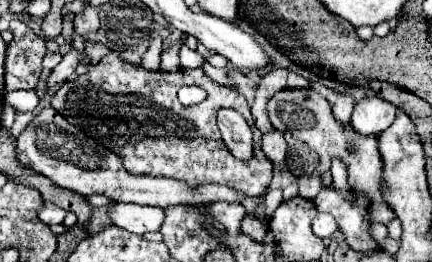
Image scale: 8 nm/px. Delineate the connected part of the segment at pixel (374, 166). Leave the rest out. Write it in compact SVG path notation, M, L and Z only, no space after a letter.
M312 88L280 90L278 94L274 94L268 100L266 108L270 114L270 122L274 124L276 130L280 130L282 134L290 132L294 138L306 142L310 146L310 150L314 150L319 156L319 165L312 175L300 178L300 194L302 196L314 198L316 192L320 192L324 188L324 182L322 182L320 175L324 172L330 172L332 158L340 158L348 170L348 182L350 182L354 196L364 196L370 200L370 204L386 202L384 176L382 176L384 162L378 152L378 136L362 136L350 124L340 124L334 118L328 100L324 96L320 96L318 92L314 92Z

